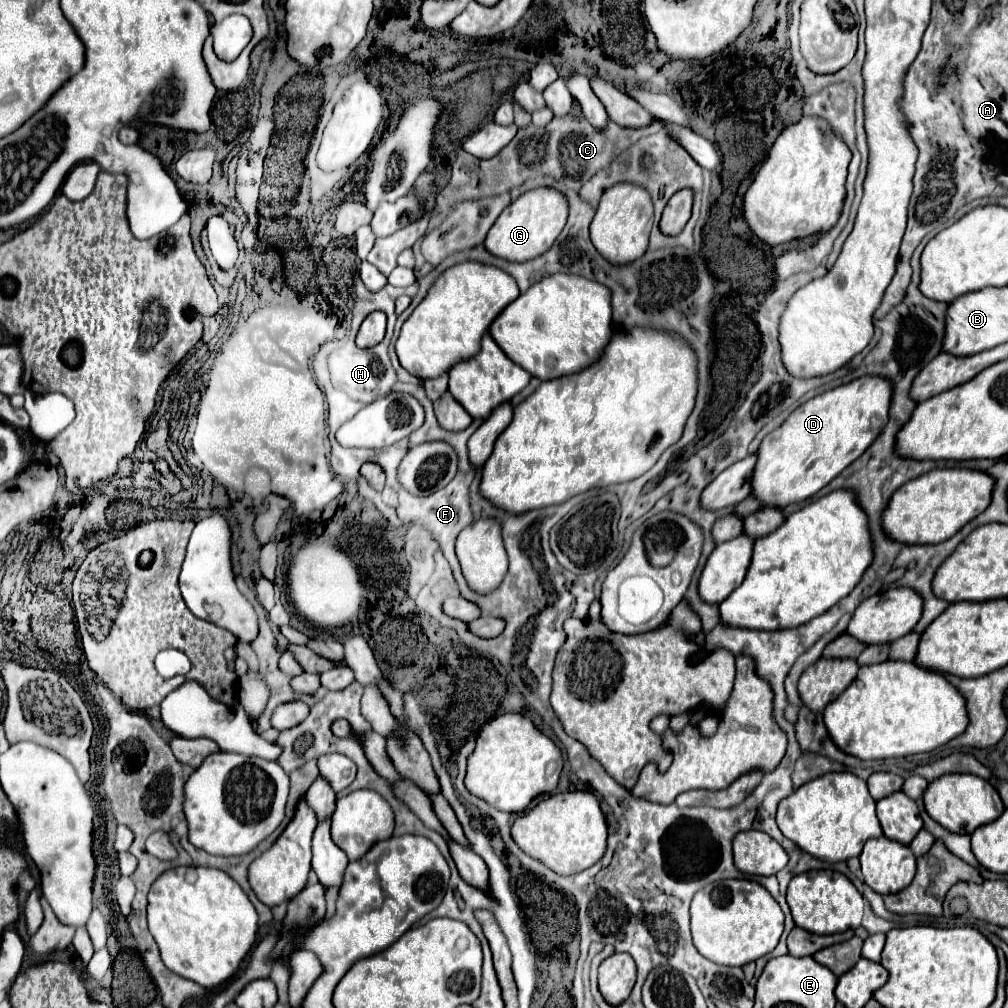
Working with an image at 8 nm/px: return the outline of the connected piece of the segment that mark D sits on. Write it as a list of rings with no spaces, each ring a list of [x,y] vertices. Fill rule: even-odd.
[[[862,376],[844,386],[838,386],[820,396],[814,396],[812,400],[798,406],[780,428],[770,432],[762,440],[758,450],[760,460],[758,460],[758,468],[754,476],[752,494],[760,498],[764,506],[778,506],[778,508],[786,508],[792,502],[802,502],[814,496],[828,482],[832,482],[846,466],[850,466],[858,456],[862,456],[868,450],[868,446],[880,436],[880,432],[888,424],[892,396],[894,396],[894,382],[890,384],[890,378]]]

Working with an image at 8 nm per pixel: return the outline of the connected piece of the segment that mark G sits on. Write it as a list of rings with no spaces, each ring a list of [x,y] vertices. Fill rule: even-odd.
[[[548,186],[532,188],[524,192],[518,200],[514,200],[508,208],[504,208],[504,212],[498,216],[498,220],[490,228],[484,240],[484,246],[494,256],[500,256],[506,260],[516,260],[516,262],[530,260],[540,256],[554,244],[566,220],[568,220],[568,200],[562,192]]]

